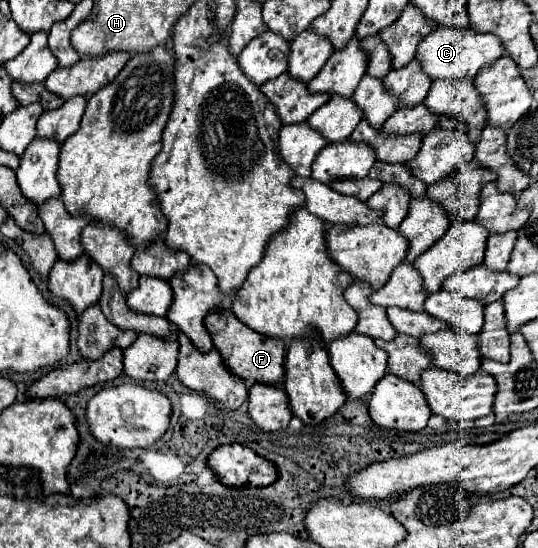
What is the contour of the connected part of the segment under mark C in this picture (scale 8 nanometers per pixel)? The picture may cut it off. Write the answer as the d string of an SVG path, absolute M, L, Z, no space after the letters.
M436 28L432 34L428 34L416 50L416 58L422 64L422 70L428 74L430 80L456 80L456 78L474 78L484 66L494 64L498 58L502 58L504 48L500 40L492 34L478 34L472 28L452 30L452 28Z

